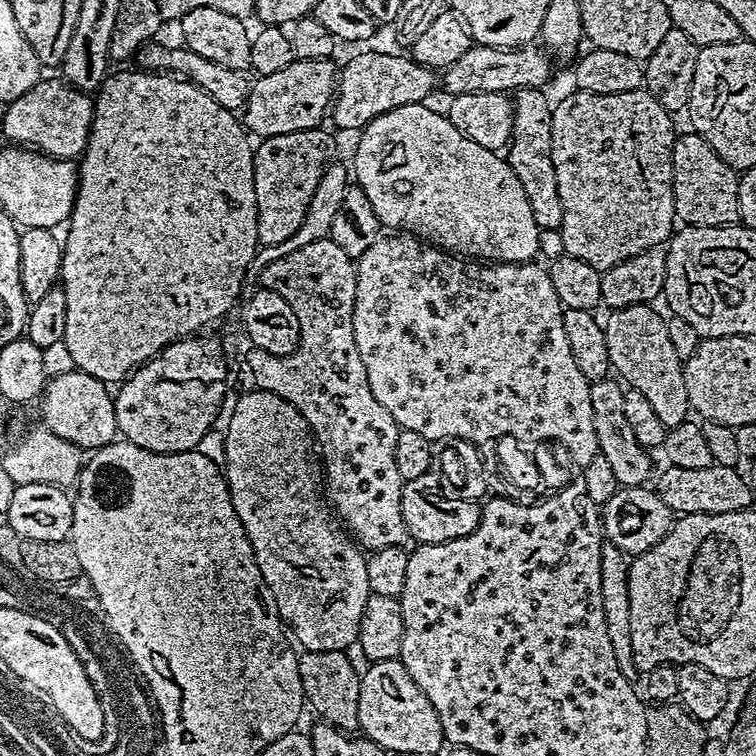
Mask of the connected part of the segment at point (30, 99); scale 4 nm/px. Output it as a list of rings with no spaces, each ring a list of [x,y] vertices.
[[[41,79],[24,96],[11,101],[4,112],[5,141],[16,146],[31,146],[46,156],[76,158],[88,144],[92,132],[94,100],[87,91],[60,80]]]

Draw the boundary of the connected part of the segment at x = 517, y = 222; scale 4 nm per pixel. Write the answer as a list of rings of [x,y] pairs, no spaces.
[[[423,103],[392,108],[370,121],[359,133],[354,178],[364,188],[381,225],[388,230],[411,234],[464,258],[502,264],[531,261],[539,253],[542,229],[536,225],[522,182],[518,182],[511,163],[505,157],[503,160],[503,155],[466,138],[443,111],[435,112],[428,107]]]

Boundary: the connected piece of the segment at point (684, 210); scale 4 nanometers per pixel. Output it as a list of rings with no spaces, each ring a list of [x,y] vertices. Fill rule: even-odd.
[[[680,134],[672,143],[672,189],[676,219],[681,225],[722,228],[741,223],[737,169],[731,168],[701,136]]]

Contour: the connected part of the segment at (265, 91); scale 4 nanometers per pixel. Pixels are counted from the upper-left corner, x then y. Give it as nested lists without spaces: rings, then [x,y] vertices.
[[[331,59],[327,60],[293,60],[290,66],[276,71],[269,76],[256,76],[251,81],[248,90],[248,101],[244,104],[242,123],[249,133],[256,138],[267,138],[278,134],[294,134],[307,128],[317,127],[320,119],[327,117],[330,105],[334,99],[336,82],[338,79],[337,65],[332,65]]]

